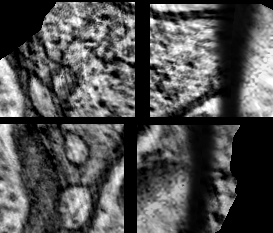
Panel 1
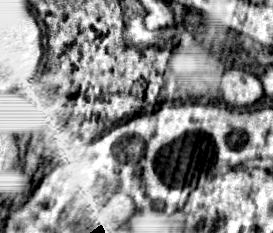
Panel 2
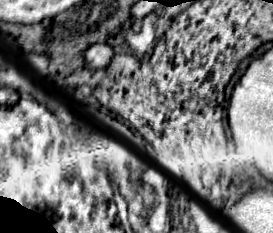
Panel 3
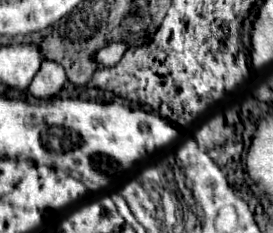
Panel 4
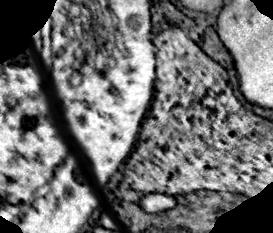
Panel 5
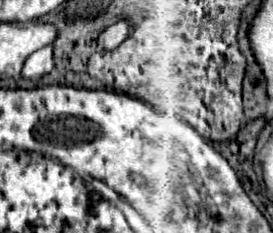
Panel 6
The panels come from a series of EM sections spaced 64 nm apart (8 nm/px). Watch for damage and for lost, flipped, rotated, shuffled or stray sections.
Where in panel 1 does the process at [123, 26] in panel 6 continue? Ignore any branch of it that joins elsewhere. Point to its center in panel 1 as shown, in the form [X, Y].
[77, 150]

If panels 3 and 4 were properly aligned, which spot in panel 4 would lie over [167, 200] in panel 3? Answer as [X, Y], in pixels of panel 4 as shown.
[167, 192]

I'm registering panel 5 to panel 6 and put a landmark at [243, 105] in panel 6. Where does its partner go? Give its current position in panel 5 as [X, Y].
[203, 47]

